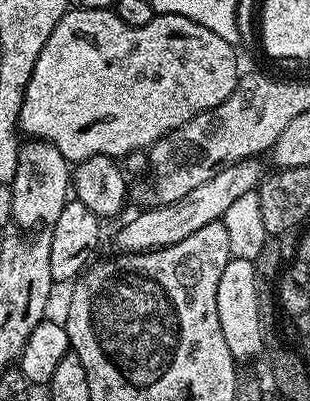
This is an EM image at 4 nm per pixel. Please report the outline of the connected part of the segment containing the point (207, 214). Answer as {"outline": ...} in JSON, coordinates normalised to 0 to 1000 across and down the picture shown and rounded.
{"outline":[[[797,397],[765,401],[723,416],[671,456],[645,456],[632,476],[606,476],[594,496],[558,511],[500,509],[497,521],[471,521],[445,531],[368,591],[371,623],[381,631],[468,631],[474,621],[526,621],[555,606],[581,606],[581,596],[606,596],[606,586],[645,576],[645,566],[671,566],[671,556],[726,544],[735,516],[774,496],[774,486],[800,486],[829,474],[848,449],[842,399]]]}

